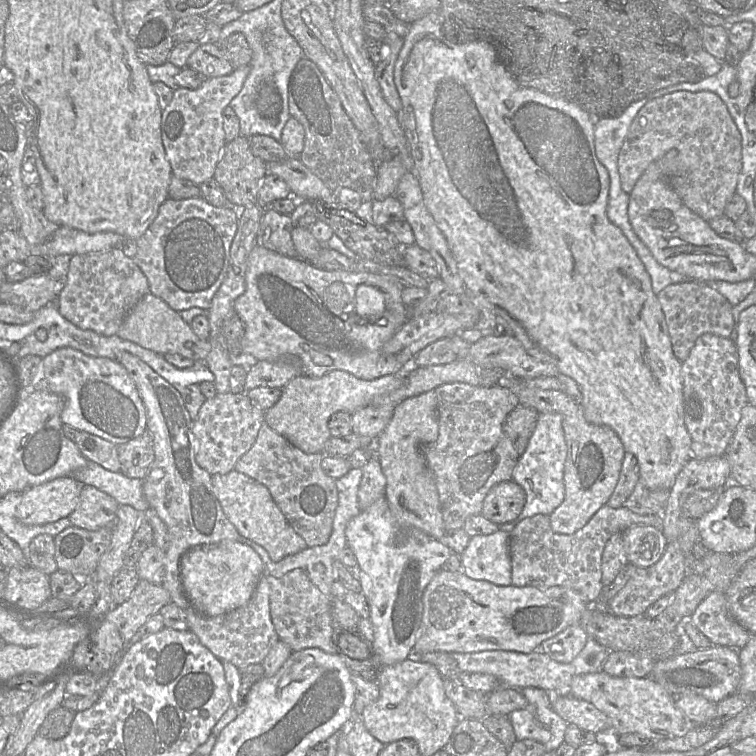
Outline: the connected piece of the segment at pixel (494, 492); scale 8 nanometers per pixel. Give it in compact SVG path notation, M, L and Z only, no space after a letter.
M512 479L494 485L483 501L481 514L498 526L515 521L526 502L523 488Z

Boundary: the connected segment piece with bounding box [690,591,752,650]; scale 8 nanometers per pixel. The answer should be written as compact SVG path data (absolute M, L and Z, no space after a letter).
M725 592L708 594L690 617L713 646L726 646L738 650L746 645L752 634L730 614Z

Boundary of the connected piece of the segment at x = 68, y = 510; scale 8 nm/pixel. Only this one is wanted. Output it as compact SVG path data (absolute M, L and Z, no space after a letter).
M69 475L31 487L22 493L16 517L29 526L69 517L79 503L83 486L83 483Z

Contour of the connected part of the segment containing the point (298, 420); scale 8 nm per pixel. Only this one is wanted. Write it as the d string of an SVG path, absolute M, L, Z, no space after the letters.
M332 370L320 378L297 376L281 389L278 402L265 411L265 423L304 453L321 453L331 437L328 422L334 413L344 411L352 414L370 406L377 396L399 388L403 384L404 373L389 374L373 380L362 380L343 370Z

